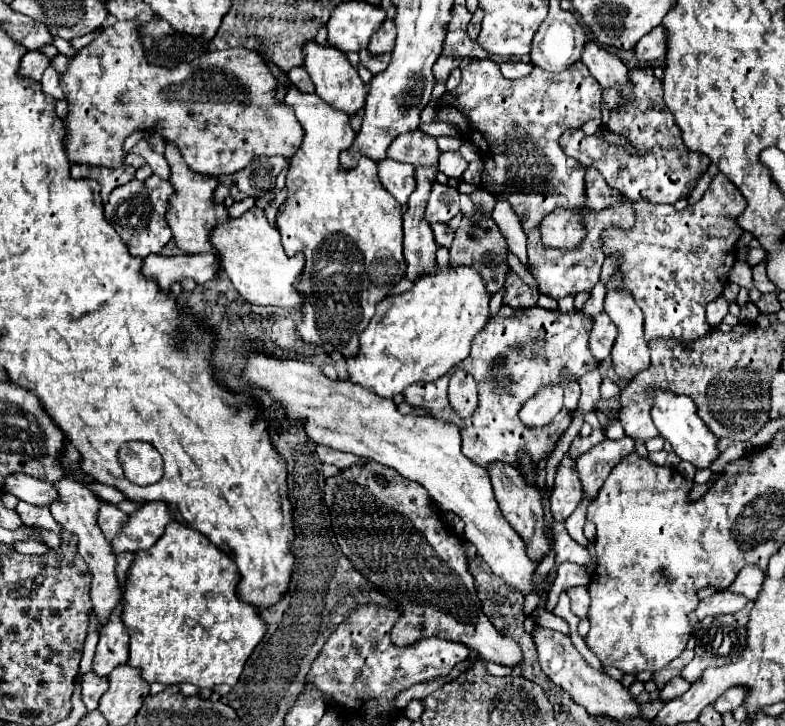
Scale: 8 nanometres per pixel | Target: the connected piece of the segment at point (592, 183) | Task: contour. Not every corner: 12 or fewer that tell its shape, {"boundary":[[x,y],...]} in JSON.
{"boundary":[[586,169],[586,207],[602,211],[622,195]]}

